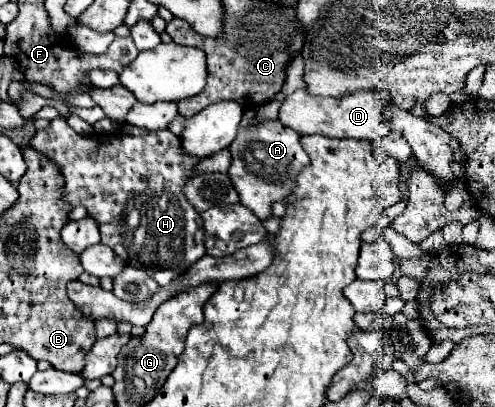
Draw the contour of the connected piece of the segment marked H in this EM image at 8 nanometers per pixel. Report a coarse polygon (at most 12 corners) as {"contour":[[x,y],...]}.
{"contour":[[168,129],[30,145],[102,243],[168,285],[204,257],[198,161]]}

